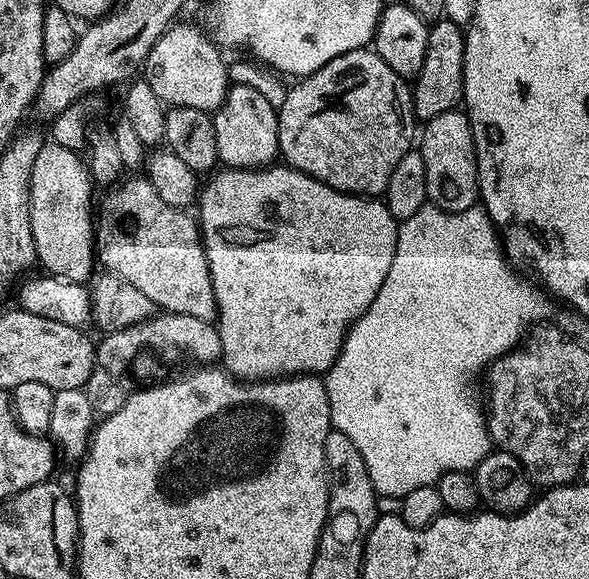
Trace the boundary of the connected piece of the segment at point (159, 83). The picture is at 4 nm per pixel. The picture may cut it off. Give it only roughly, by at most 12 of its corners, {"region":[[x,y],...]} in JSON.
{"region":[[181,23],[143,78],[162,105],[212,114],[231,87],[222,49]]}

